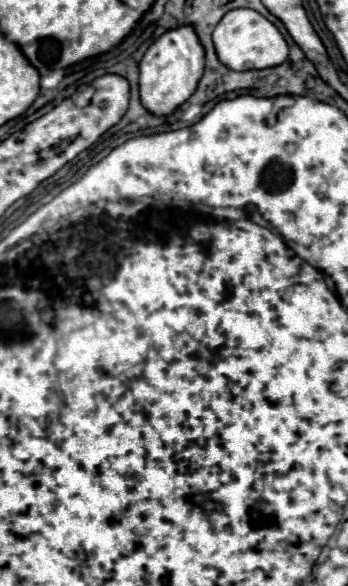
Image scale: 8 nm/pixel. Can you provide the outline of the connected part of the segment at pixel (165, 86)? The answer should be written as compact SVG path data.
M191 24L167 30L159 36L149 50L145 52L143 60L139 62L139 90L143 106L153 114L171 114L177 106L181 106L197 88L205 68L205 50L197 40L197 32Z

